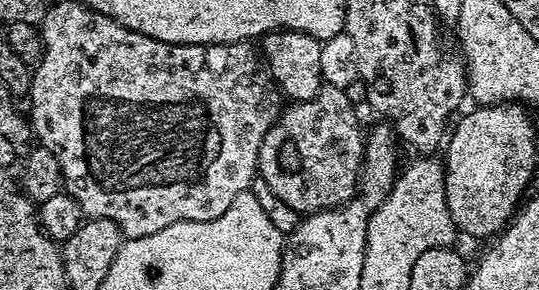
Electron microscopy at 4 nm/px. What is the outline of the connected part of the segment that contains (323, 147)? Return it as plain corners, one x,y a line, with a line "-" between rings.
327,85
322,88
314,99
308,102
297,102
287,105
282,113
278,115
278,119
274,121
274,126
264,136
264,144
260,148
260,156
258,157
258,174
261,181
268,184
268,188
272,188
272,192
276,192
276,196
280,196
280,200
284,200
284,204
288,204
288,208
298,211
299,215
309,216
318,213
320,210
333,210
336,206
345,206
351,198
355,197
358,186
358,174
364,170
364,130
358,127
358,114
354,111
354,106
350,103
349,93
345,89
338,89
334,86

